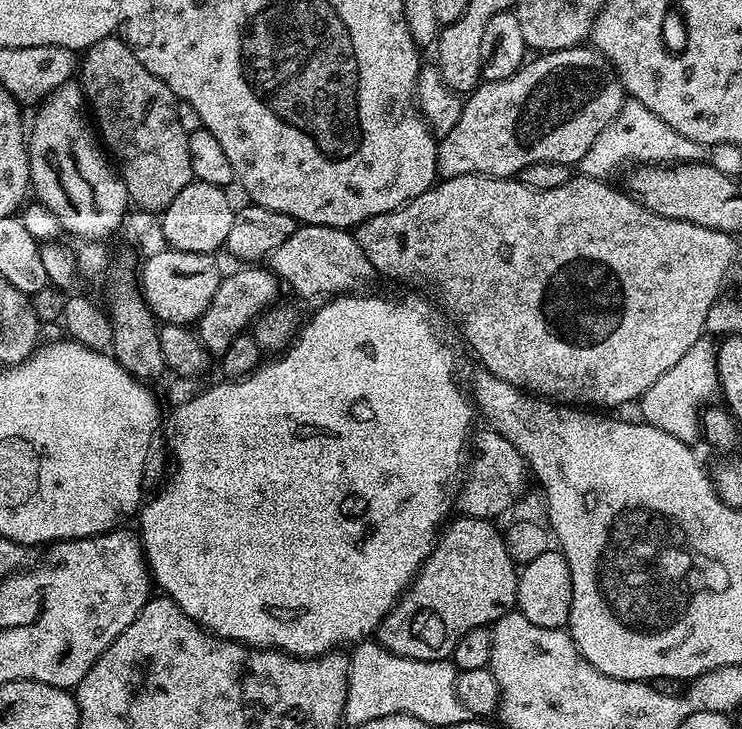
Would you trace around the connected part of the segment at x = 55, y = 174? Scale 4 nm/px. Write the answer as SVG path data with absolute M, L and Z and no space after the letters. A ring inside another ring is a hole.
M76 82L62 84L43 98L39 105L41 108L36 112L36 121L30 124L30 131L26 136L30 162L30 188L34 196L36 192L35 199L46 205L54 214L54 218L58 218L60 227L65 233L73 232L76 236L88 236L84 238L104 238L100 236L121 231L124 218L130 211L130 201L126 186L120 179L117 169L110 163L89 117L86 112L84 117L84 112L80 109L82 106L85 107L85 104L84 90Z

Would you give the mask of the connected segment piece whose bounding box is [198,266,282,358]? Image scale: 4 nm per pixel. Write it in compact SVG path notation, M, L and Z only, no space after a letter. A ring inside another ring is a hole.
M240 266L237 272L232 272L223 277L206 310L200 315L198 321L198 335L202 346L216 358L224 355L224 351L230 346L230 342L241 332L249 327L260 313L270 305L277 303L276 291L282 288L281 281L267 267Z

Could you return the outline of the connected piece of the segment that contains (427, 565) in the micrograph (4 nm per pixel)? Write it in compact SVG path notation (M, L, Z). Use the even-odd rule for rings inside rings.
M457 515L455 518L449 519L445 523L441 533L436 537L436 545L432 548L432 553L428 555L420 571L416 573L412 579L412 587L405 590L400 596L400 601L392 607L390 614L386 614L386 618L382 621L378 629L378 642L386 650L390 650L399 656L406 658L418 658L419 660L446 660L451 657L454 646L458 646L458 642L462 638L462 634L466 634L475 628L487 628L502 619L502 617L516 608L516 577L518 575L518 565L512 561L510 554L506 550L506 542L504 541L504 533L497 525L490 520L479 520L478 518L470 518L469 516Z

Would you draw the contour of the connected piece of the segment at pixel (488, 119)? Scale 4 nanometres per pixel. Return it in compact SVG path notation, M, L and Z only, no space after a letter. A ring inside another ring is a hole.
M577 46L575 48L567 48L566 50L558 50L557 52L546 52L532 59L525 62L517 72L510 74L510 78L505 80L484 80L476 85L476 89L473 92L467 93L464 100L462 118L458 118L458 126L454 126L454 130L450 130L450 134L439 137L436 146L438 150L438 166L436 171L441 177L478 174L479 176L512 178L534 162L562 162L569 166L579 165L582 154L586 154L586 150L590 150L594 138L598 138L598 134L602 134L604 127L616 117L618 110L622 110L626 99L623 83L612 67L611 62L598 52L596 48L592 46Z

